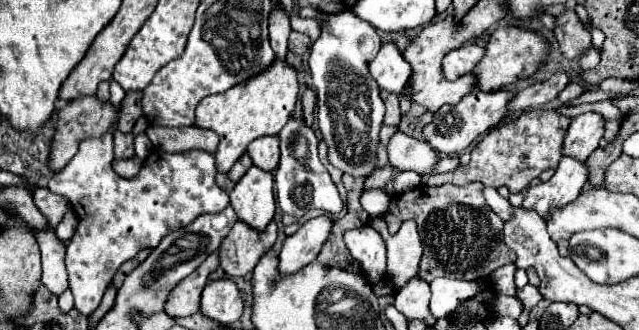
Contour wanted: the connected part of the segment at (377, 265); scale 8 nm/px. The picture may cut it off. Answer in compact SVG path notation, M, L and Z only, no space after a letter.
M372 226L346 232L344 242L350 254L354 256L354 260L360 262L360 266L364 268L364 274L372 284L384 280L386 266L388 266L386 242Z

